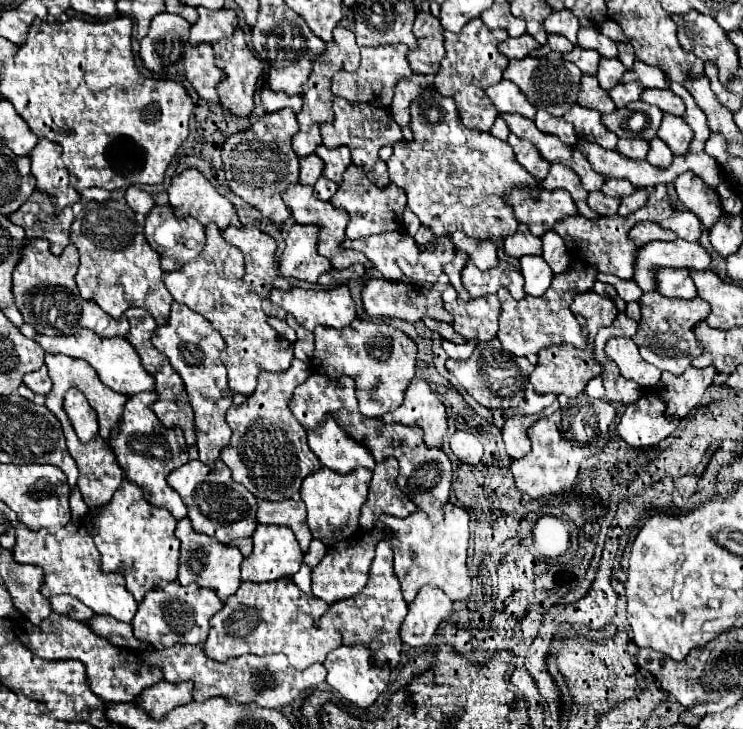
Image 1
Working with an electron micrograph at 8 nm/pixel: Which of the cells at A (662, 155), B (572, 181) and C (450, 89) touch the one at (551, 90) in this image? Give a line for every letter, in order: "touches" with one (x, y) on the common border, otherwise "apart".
A: apart
B: apart
C: touches (505, 69)

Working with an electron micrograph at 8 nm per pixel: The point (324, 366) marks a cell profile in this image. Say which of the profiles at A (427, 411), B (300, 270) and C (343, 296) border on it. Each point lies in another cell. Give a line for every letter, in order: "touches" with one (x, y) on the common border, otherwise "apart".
A: touches (402, 400)
B: apart
C: touches (334, 327)

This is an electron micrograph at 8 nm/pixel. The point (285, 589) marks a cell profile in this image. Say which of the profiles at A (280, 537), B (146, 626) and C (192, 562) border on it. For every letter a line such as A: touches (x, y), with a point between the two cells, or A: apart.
A: touches (265, 581)
B: touches (209, 622)
C: touches (234, 592)

